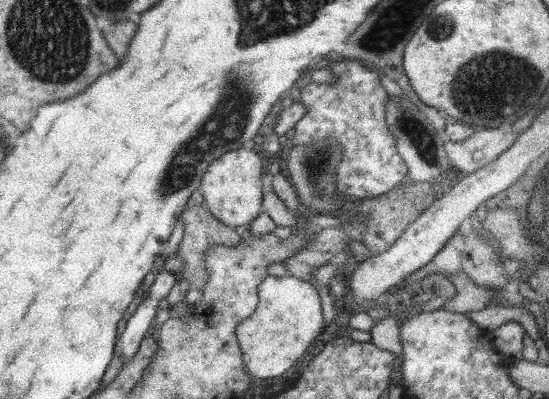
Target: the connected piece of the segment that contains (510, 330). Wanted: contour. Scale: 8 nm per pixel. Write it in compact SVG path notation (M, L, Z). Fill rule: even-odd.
M507 322L497 327L493 334L493 350L505 358L509 358L511 363L522 359L523 338L525 328L519 322Z

